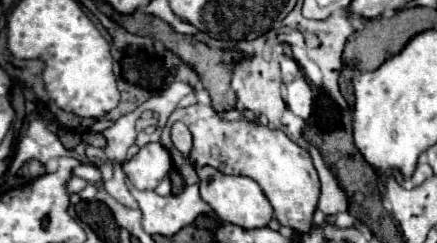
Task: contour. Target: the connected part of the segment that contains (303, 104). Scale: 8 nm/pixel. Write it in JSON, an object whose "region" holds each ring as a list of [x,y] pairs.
{"region":[[[300,76],[300,78],[296,78],[294,82],[288,84],[286,104],[296,116],[308,120],[310,114],[312,114],[312,102],[314,102],[312,100],[312,90],[310,90],[310,84],[304,76]]]}

